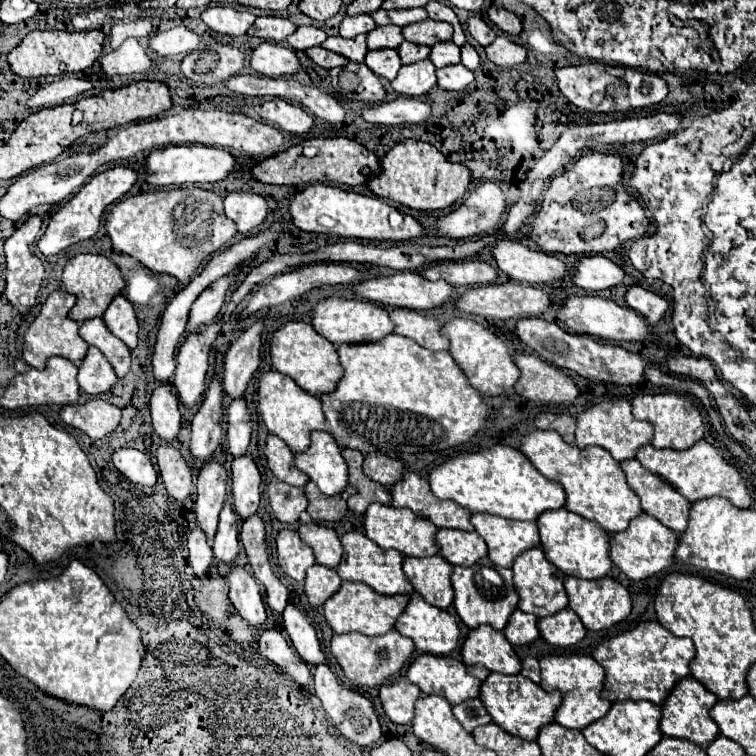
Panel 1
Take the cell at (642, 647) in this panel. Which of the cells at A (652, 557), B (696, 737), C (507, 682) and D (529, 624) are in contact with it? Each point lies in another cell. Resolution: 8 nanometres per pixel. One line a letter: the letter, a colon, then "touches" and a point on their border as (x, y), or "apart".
A: apart
B: touches (674, 687)
C: apart
D: apart

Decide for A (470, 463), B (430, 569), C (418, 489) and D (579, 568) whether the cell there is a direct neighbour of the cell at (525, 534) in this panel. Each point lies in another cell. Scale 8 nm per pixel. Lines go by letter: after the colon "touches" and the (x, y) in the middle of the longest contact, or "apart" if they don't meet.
A: touches (504, 516)
B: apart
C: touches (471, 522)
D: touches (539, 533)

